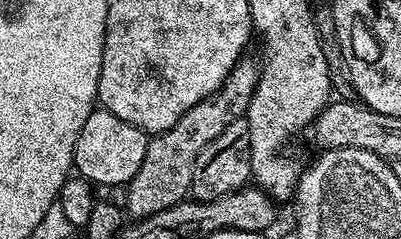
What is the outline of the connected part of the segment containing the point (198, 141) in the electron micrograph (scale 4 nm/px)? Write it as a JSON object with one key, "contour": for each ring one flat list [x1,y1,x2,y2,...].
{"contour":[[249,56,242,57,237,67,227,76,227,80,207,101,195,104,195,108,183,112,177,123,162,134,150,137,147,156,143,156,139,172,135,172,124,191,124,209,130,215,133,213,134,219,149,218,155,212,163,212,190,197,199,152,203,152,203,148,207,148,207,144,211,144,211,140,215,140,215,136,219,136,219,132,223,132,223,128,227,128,231,120,239,120,249,111,251,96,257,87,258,73,258,63,252,62]]}

